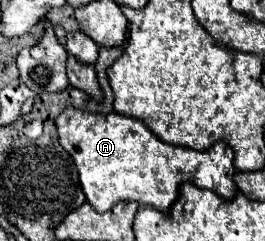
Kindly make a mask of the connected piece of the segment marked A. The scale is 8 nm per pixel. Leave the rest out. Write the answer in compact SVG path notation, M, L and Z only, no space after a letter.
M66 108L54 124L58 128L60 146L72 156L80 186L88 204L96 212L106 212L118 200L134 200L142 206L154 206L164 212L176 200L178 186L184 182L212 190L228 200L236 196L234 152L224 142L216 142L202 152L172 146L158 140L158 136L154 136L154 132L140 120L118 112L94 114L80 108Z

